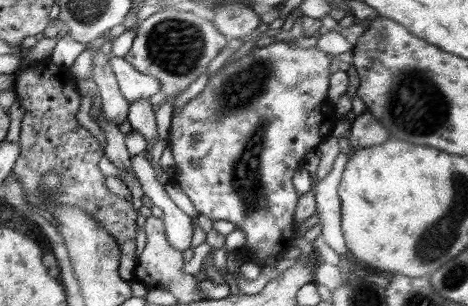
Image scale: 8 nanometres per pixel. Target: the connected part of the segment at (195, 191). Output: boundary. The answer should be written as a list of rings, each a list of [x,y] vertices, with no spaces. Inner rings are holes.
[[[278,40],[271,45],[267,45],[267,47],[255,47],[249,55],[245,55],[242,59],[231,64],[225,63],[221,72],[216,71],[214,77],[209,78],[201,94],[185,103],[182,108],[173,110],[173,118],[168,133],[169,138],[167,139],[173,159],[175,159],[176,175],[174,175],[173,182],[179,184],[185,195],[191,199],[199,214],[207,215],[211,220],[225,219],[231,221],[236,228],[245,232],[245,245],[240,250],[244,251],[246,255],[252,253],[252,262],[258,268],[265,265],[265,261],[269,257],[280,256],[295,244],[294,213],[300,195],[293,185],[293,174],[299,169],[299,166],[304,164],[305,156],[309,152],[317,150],[318,145],[323,143],[325,138],[332,133],[339,120],[335,113],[334,104],[328,99],[329,78],[332,75],[329,70],[329,59],[329,56],[317,46],[302,49],[297,43],[289,43],[283,40]],[[194,161],[199,161],[198,167],[193,167],[192,163]]]

